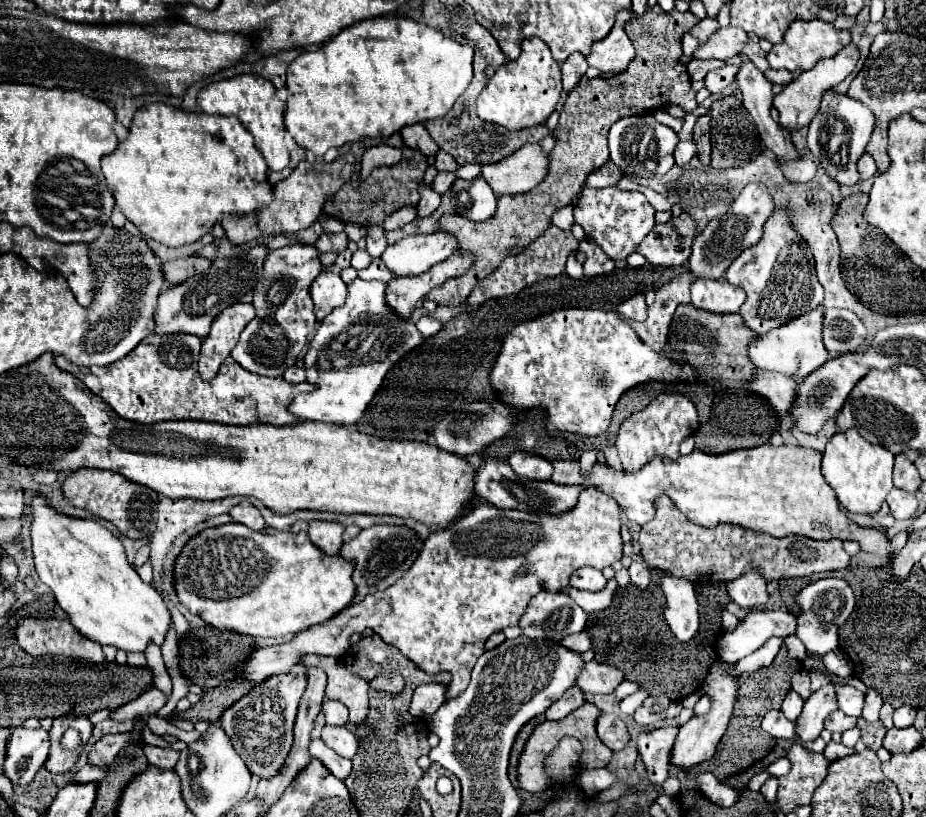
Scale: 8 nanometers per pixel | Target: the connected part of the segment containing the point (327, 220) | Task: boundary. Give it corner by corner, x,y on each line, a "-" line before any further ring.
321,217
318,219
323,230
328,233
339,233
344,231
345,223
342,221
338,221
338,219
334,219
334,217

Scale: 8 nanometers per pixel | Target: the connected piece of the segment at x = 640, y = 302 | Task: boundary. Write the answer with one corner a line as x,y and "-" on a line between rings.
644,295
630,297
628,301
618,305
618,313
630,321
646,321
646,301

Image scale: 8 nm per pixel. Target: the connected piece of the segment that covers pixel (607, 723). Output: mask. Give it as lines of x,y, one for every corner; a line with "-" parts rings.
602,713
596,723
598,737
604,745
608,745
613,752
624,749
630,743
630,733
624,725
624,721
618,715
612,713

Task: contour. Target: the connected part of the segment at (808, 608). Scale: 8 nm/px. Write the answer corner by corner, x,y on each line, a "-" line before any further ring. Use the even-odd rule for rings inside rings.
826,577
802,589
796,601
802,609
802,615
798,615
796,637
806,645
806,651
810,655
824,657
826,653
838,649
838,629
854,609
854,595
850,585
840,577

